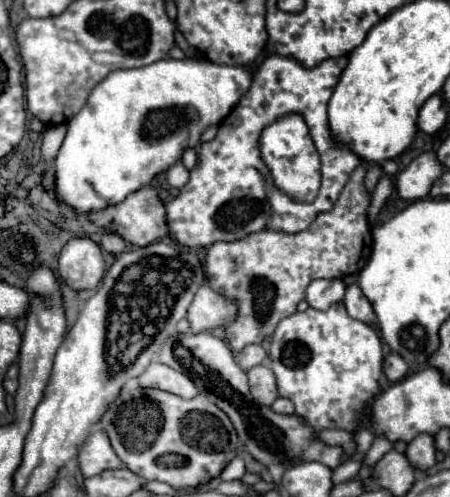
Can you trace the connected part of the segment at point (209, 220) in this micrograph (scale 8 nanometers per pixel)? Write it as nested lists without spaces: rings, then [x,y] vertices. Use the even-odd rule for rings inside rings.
[[[266,57],[266,61],[254,73],[250,89],[230,111],[230,115],[218,125],[216,137],[210,143],[200,145],[198,165],[190,171],[190,181],[186,187],[178,197],[166,203],[166,225],[180,245],[196,249],[208,247],[216,241],[238,241],[266,227],[284,233],[298,233],[304,231],[318,213],[332,209],[350,177],[350,171],[360,165],[360,159],[352,151],[334,145],[326,117],[332,89],[336,87],[346,63],[346,57],[338,57],[326,59],[312,69],[304,69],[290,57]],[[288,111],[298,111],[304,115],[312,141],[320,153],[322,185],[316,201],[310,205],[294,203],[282,193],[282,211],[278,207],[278,215],[272,215],[268,197],[276,191],[276,187],[258,155],[258,137],[266,125],[286,115]]]

